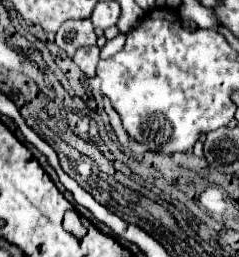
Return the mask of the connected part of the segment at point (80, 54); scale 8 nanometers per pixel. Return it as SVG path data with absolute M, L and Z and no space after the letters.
M87 46L87 48L79 48L73 56L75 64L87 74L87 76L95 76L95 66L99 62L99 48L97 46Z

